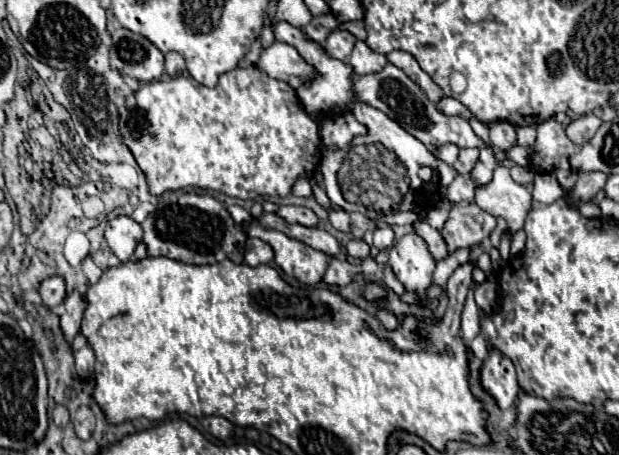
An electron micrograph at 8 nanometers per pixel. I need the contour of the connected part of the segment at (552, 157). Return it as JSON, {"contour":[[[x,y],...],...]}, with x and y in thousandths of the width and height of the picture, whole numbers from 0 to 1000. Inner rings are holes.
{"contour":[[[884,262],[868,275],[868,310],[858,323],[858,367],[871,380],[893,376],[897,367],[919,371],[919,345],[929,319],[916,305],[906,270]]]}

